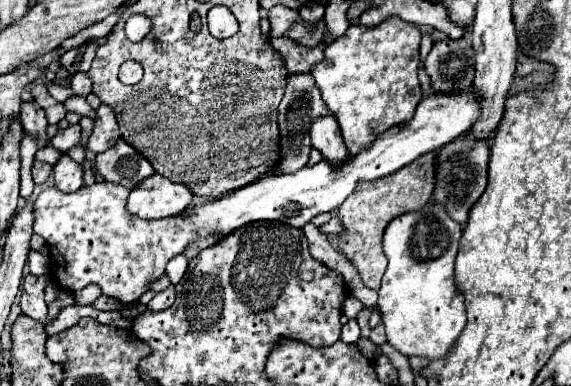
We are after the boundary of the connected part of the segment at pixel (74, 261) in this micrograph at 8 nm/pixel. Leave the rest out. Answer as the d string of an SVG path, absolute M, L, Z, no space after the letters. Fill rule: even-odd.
M475 89L453 95L431 93L419 103L411 121L381 133L369 149L351 157L337 169L327 161L321 161L291 175L267 175L219 199L205 201L183 215L159 221L131 215L125 209L131 189L119 187L117 183L99 181L73 193L63 193L51 187L35 201L33 229L49 245L51 275L57 279L61 289L67 287L69 291L77 291L95 283L101 287L103 295L113 297L123 305L131 305L149 291L151 283L165 275L169 259L185 253L193 243L211 235L225 237L253 221L281 221L291 227L303 227L315 215L335 211L361 181L381 179L405 167L419 155L435 151L455 137L465 135L477 117L479 101Z

